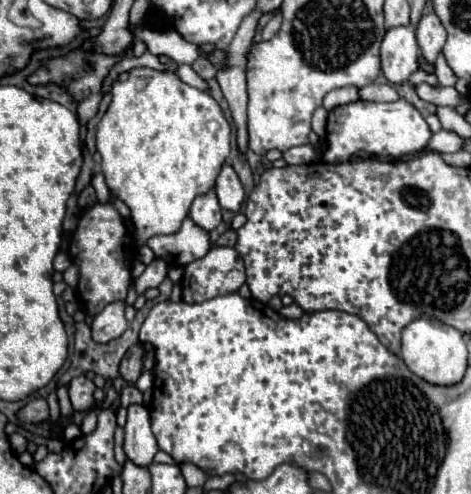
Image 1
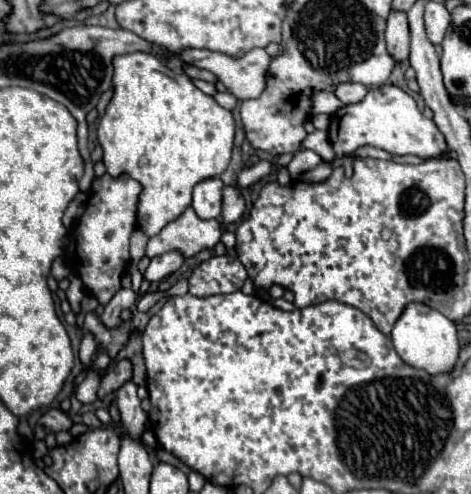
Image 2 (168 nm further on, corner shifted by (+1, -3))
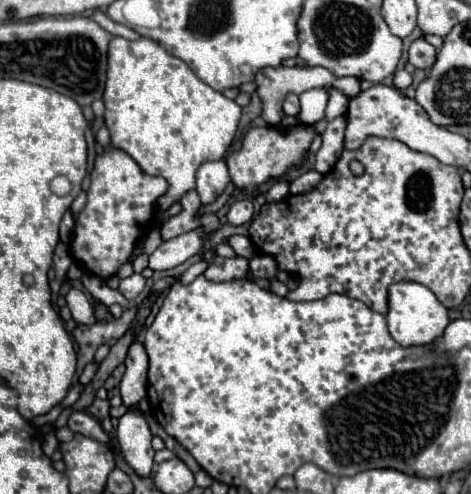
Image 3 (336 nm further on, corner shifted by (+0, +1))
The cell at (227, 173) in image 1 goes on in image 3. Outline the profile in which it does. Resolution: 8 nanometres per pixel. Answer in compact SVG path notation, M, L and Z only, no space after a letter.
M241 199L241 201L235 201L231 207L229 207L229 213L227 213L227 221L231 225L243 225L243 223L249 223L253 219L253 205L251 201L247 199Z

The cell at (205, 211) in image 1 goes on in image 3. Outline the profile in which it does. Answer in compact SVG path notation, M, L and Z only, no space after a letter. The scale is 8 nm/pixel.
M209 161L203 163L197 171L197 193L201 197L203 205L213 203L227 187L229 183L229 173L225 161Z

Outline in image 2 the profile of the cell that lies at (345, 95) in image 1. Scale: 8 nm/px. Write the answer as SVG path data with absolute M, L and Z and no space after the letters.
M318 91L318 93L314 93L310 115L312 117L320 115L320 113L328 113L330 115L330 113L334 113L340 107L342 107L342 103L340 103L340 99L334 93L330 93L330 91Z

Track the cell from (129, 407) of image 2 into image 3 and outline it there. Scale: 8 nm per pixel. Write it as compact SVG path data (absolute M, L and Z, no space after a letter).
M135 341L129 347L125 359L125 375L119 383L123 405L135 407L147 395L147 353L141 341Z

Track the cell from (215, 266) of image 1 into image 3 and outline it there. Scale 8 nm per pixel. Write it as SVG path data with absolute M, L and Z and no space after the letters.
M215 255L205 269L205 279L215 283L225 283L233 279L247 279L249 275L249 261L245 257L219 257Z

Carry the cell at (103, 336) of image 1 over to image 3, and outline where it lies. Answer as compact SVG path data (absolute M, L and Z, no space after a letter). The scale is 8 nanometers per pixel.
M133 273L131 277L123 279L121 285L119 285L119 291L127 297L127 299L135 299L145 287L145 279L139 275L139 273Z

